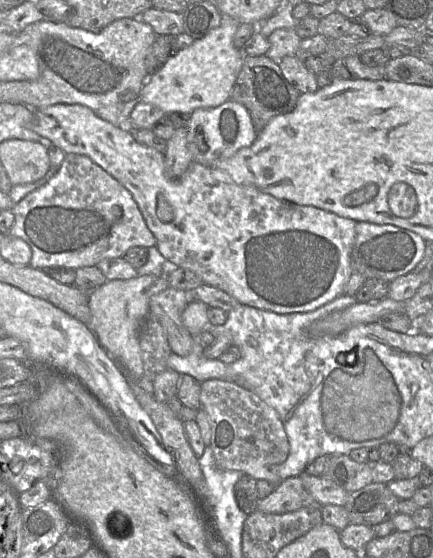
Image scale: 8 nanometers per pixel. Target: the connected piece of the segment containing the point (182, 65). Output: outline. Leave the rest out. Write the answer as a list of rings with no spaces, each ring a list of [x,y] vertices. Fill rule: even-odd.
[[[224,17],[220,26],[211,30],[204,37],[195,39],[189,47],[179,50],[159,71],[149,76],[142,88],[140,100],[160,108],[166,115],[176,112],[185,116],[198,108],[215,108],[229,100],[245,59],[243,50],[238,50],[233,43],[238,25],[238,22]]]

